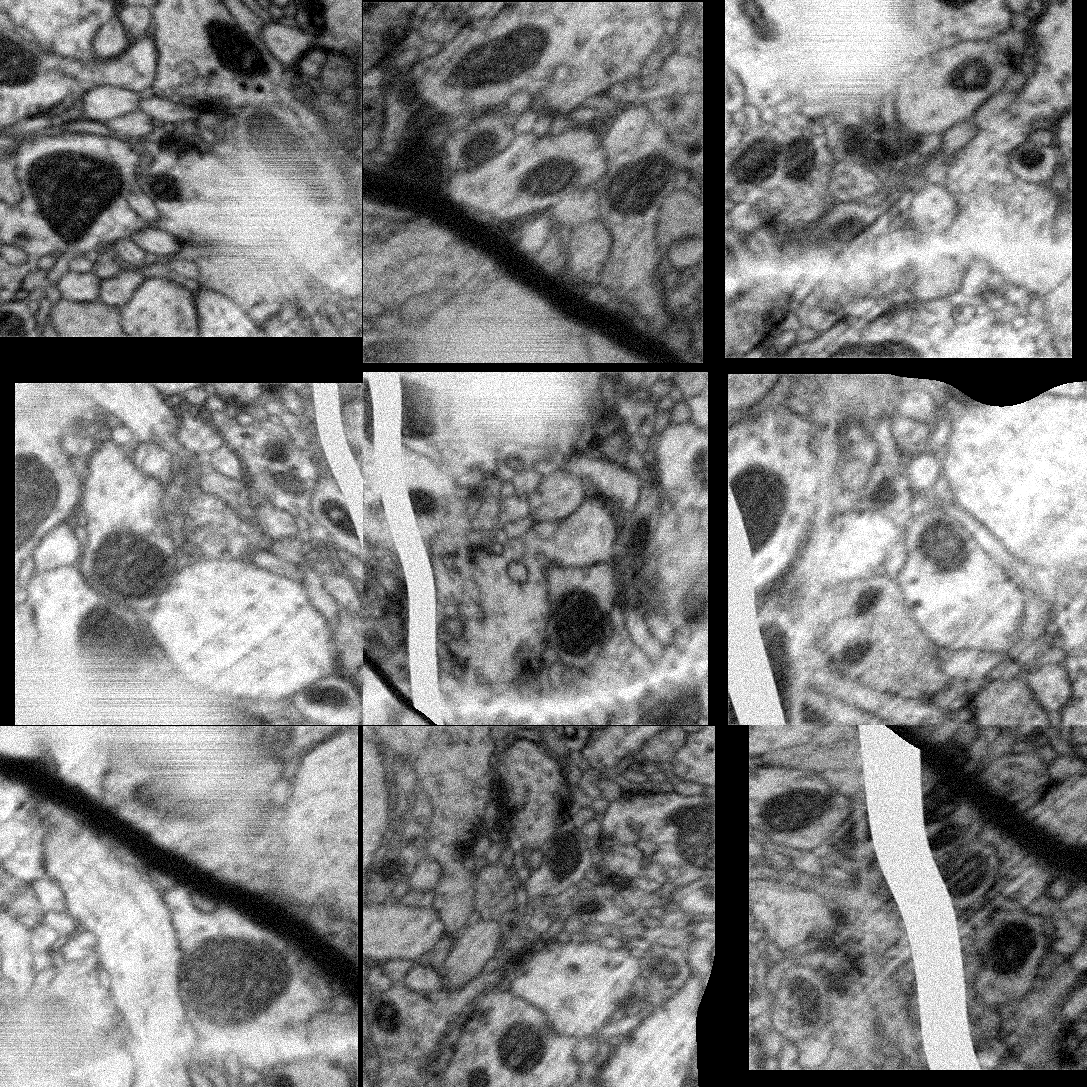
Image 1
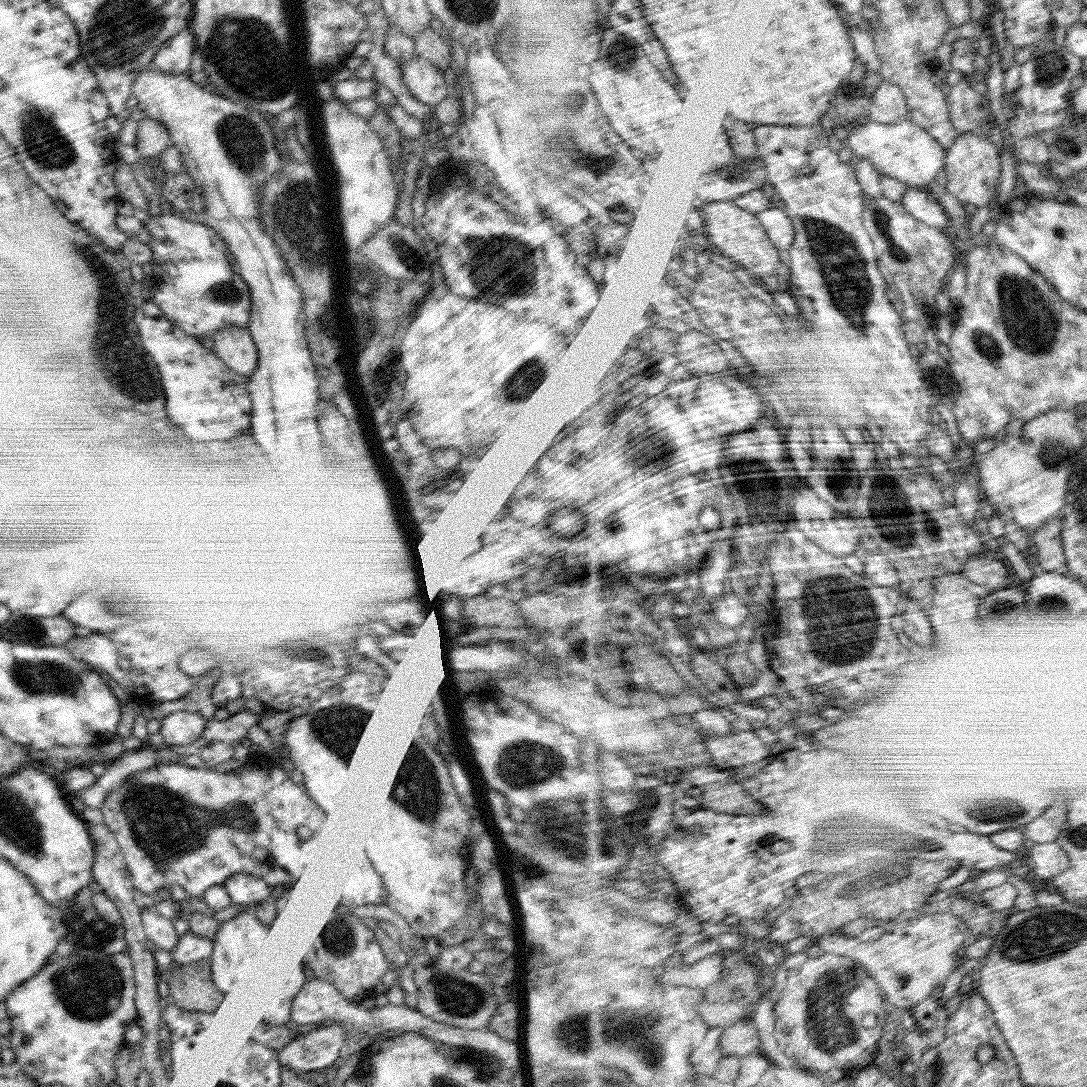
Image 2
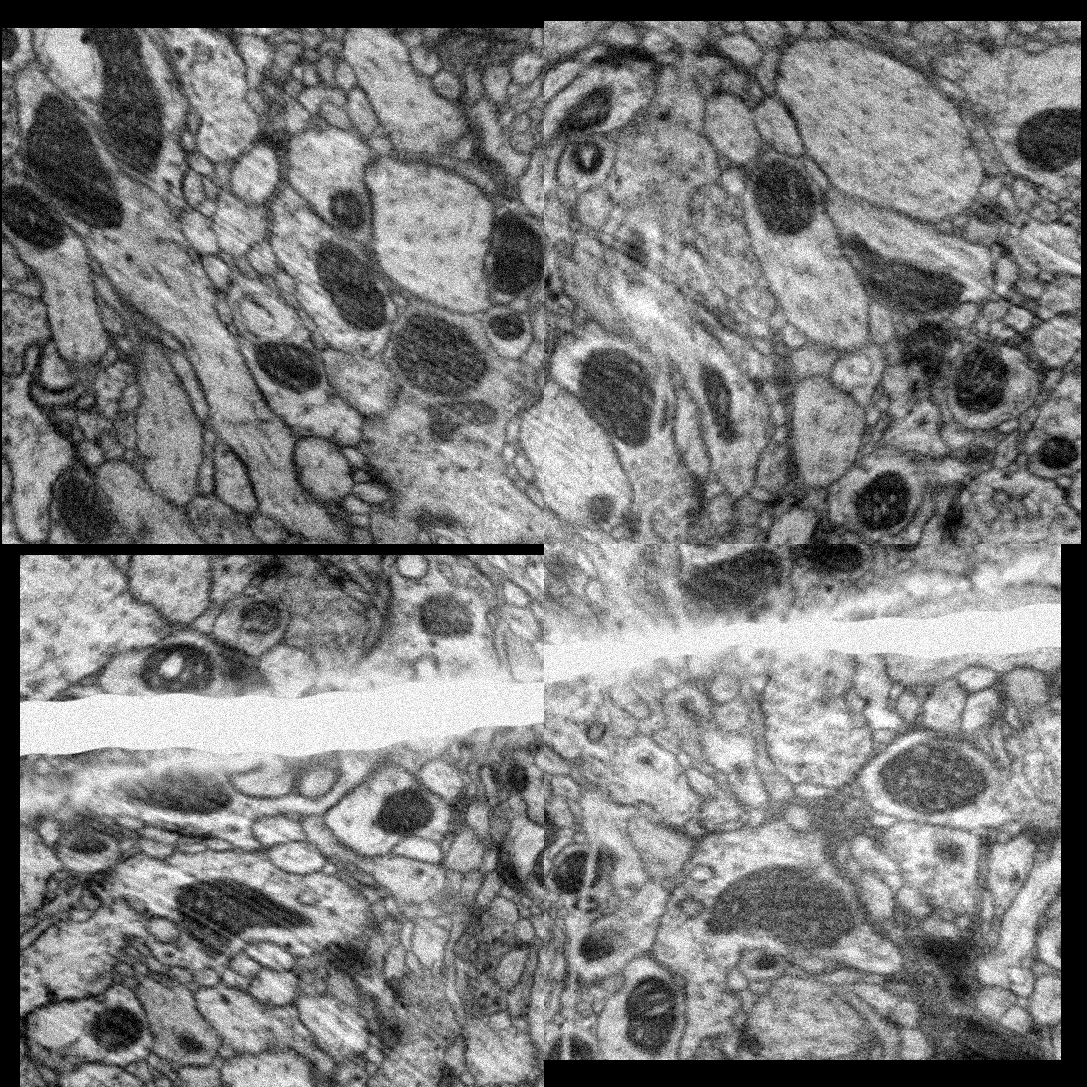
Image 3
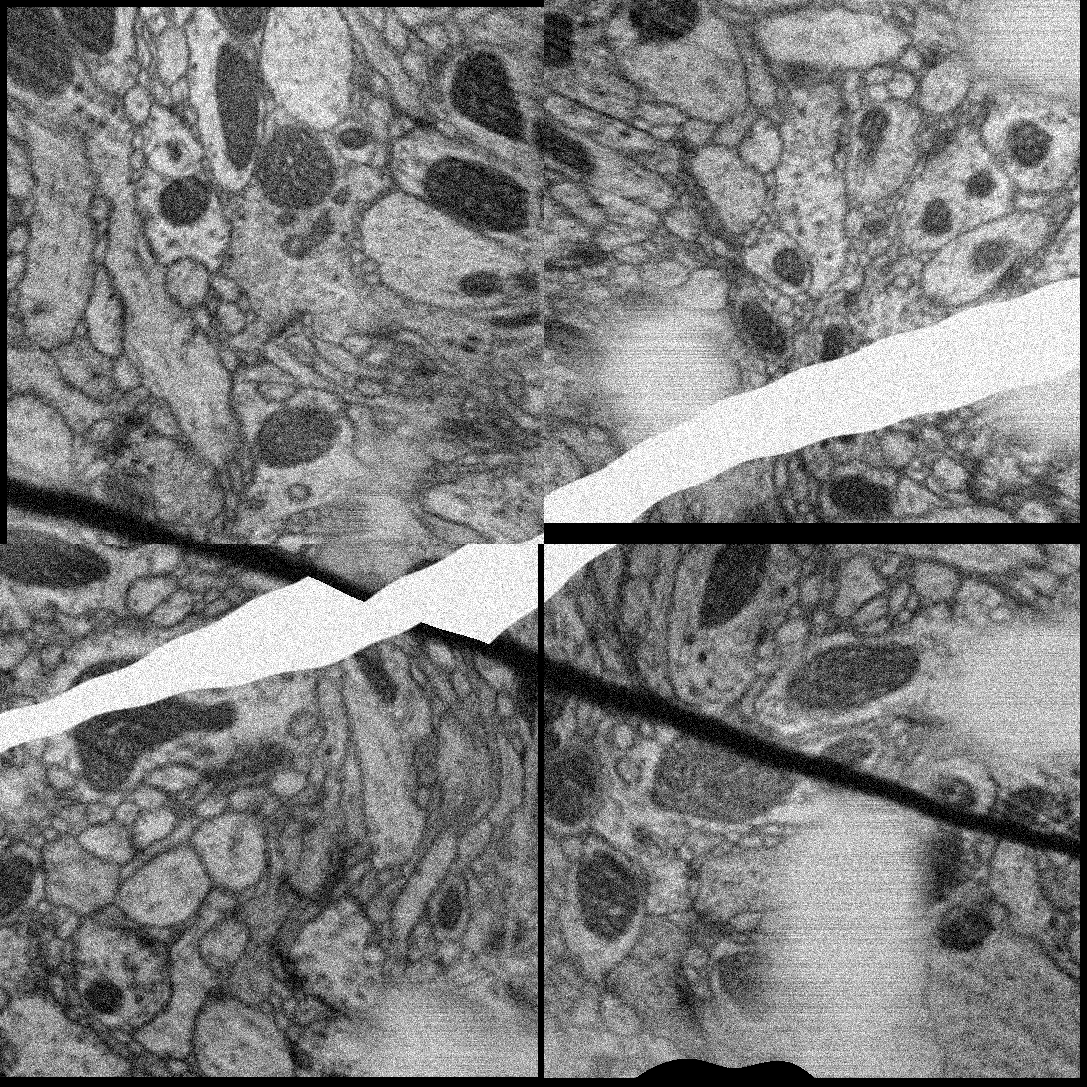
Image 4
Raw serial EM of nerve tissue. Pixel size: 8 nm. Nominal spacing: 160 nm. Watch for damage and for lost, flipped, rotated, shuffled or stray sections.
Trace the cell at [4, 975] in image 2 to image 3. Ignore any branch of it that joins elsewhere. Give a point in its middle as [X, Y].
[27, 860]

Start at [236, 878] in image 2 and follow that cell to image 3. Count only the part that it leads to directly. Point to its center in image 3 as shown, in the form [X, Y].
[268, 955]

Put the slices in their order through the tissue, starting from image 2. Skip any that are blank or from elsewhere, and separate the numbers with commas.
2, 1, 4, 3

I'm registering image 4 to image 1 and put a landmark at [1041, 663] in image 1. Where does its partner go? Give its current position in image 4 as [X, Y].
[756, 118]

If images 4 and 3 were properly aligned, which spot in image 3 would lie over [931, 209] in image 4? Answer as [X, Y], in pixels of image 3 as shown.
[1054, 439]

